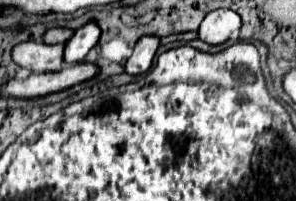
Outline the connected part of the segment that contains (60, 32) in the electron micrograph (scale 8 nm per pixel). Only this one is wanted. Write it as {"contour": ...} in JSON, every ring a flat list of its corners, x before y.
{"contour":[[51,28,51,30,47,30,43,40,45,40,45,44,65,44,71,40,71,36,73,36,73,30,69,30,69,28]]}

